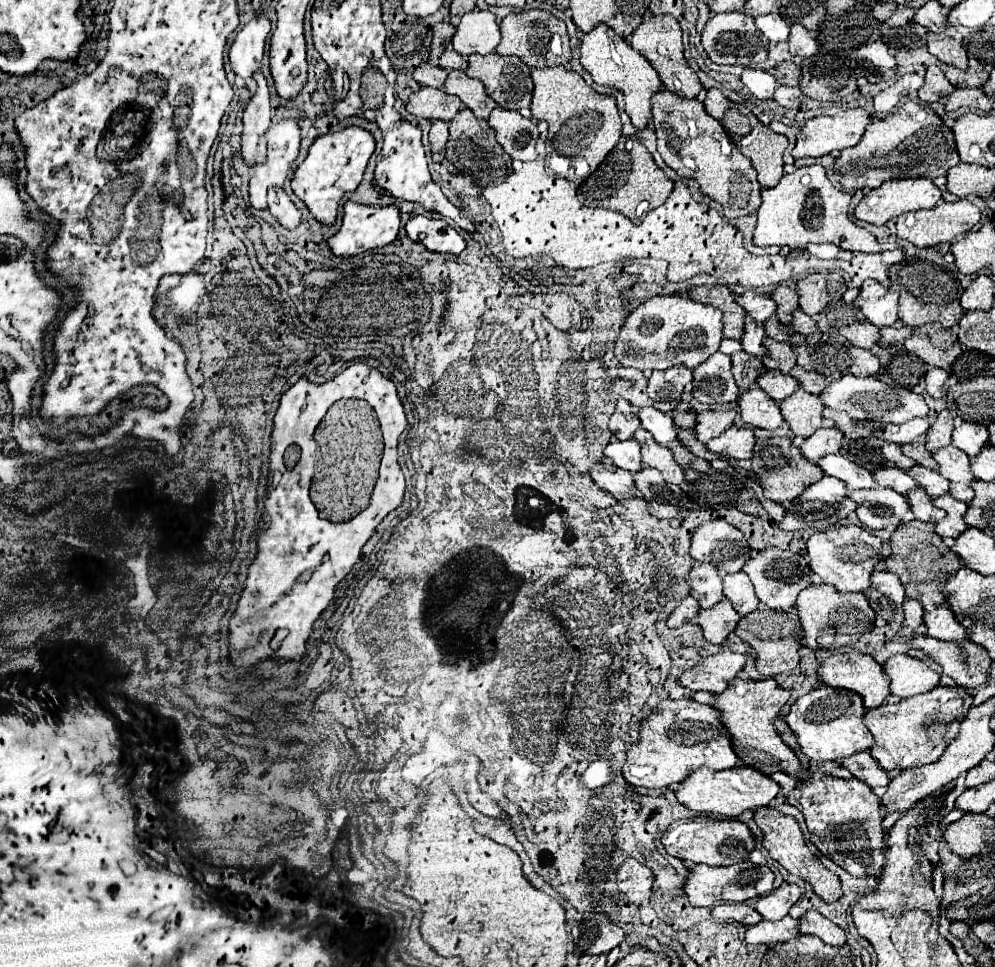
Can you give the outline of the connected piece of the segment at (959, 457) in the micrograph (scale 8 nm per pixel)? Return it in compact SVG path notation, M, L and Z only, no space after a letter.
M943 446L931 452L937 462L937 472L949 480L949 494L961 502L971 502L973 498L973 474L969 474L969 458L961 454L955 446Z

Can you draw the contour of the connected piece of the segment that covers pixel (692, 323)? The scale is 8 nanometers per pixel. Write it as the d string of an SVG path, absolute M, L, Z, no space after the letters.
M653 296L625 318L615 340L615 356L625 368L667 370L683 364L693 370L719 350L721 338L721 312L713 306L701 306L685 296Z

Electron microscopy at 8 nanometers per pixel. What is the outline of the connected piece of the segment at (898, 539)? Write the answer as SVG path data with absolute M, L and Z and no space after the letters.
M921 520L905 522L903 526L897 526L889 538L889 546L891 554L885 558L885 570L901 580L907 598L915 598L921 604L945 604L945 596L941 594L943 582L953 570L961 568L961 560L943 544L941 536L933 534L933 526Z

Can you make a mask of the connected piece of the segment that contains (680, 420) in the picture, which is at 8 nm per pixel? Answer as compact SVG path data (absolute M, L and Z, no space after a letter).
M677 402L673 408L673 424L677 428L695 428L695 412L685 402Z

